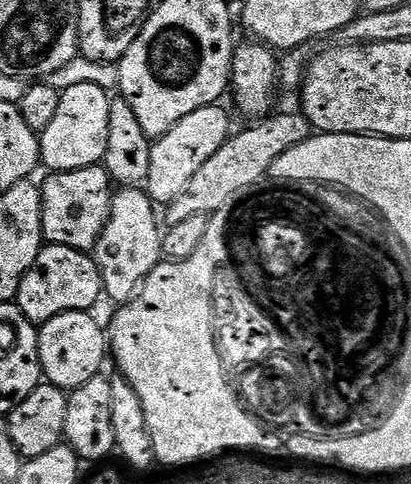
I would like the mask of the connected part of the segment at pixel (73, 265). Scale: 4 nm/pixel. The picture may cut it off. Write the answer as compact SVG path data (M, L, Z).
M44 244L33 267L21 279L17 304L36 327L62 313L81 313L94 310L99 297L104 296L101 275L91 253L82 253L73 247Z

